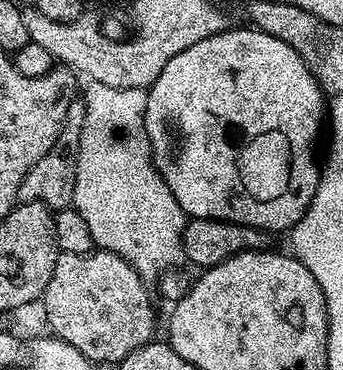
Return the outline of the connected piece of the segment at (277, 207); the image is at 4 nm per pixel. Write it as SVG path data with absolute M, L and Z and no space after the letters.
M251 26L243 27L233 27L229 31L219 32L216 36L194 42L194 46L182 50L182 54L174 54L174 58L170 58L166 66L162 66L162 74L158 74L152 87L147 89L148 101L144 125L148 141L152 144L152 160L156 163L156 168L160 171L160 177L166 182L166 186L170 186L170 194L174 194L178 206L182 206L185 217L193 220L206 218L245 224L251 228L259 228L265 234L287 233L300 221L314 198L316 187L320 185L321 169L318 167L318 160L316 164L315 158L312 157L312 147L316 144L316 131L320 128L320 119L323 116L325 119L326 116L326 100L324 104L326 96L320 83L310 74L306 62L294 49L286 46L286 42L265 32L257 32Z

